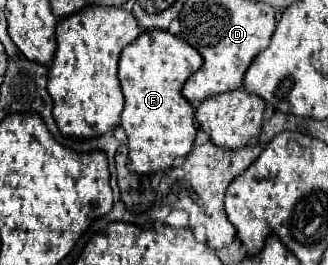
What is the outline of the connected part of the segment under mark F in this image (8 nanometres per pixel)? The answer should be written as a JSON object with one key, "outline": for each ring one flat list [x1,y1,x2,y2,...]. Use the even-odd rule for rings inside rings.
{"outline":[[144,31,136,41,126,45,120,53,118,61,118,79,122,85,122,93,126,99,124,111,122,111,122,127,128,135,128,169,138,175,152,175,158,171,166,171,172,167,174,161,184,159,192,147,196,137,196,121,194,121,194,109,192,105,182,97,182,87,198,69,202,67,202,55,188,45,184,39,168,33,168,31]]}

